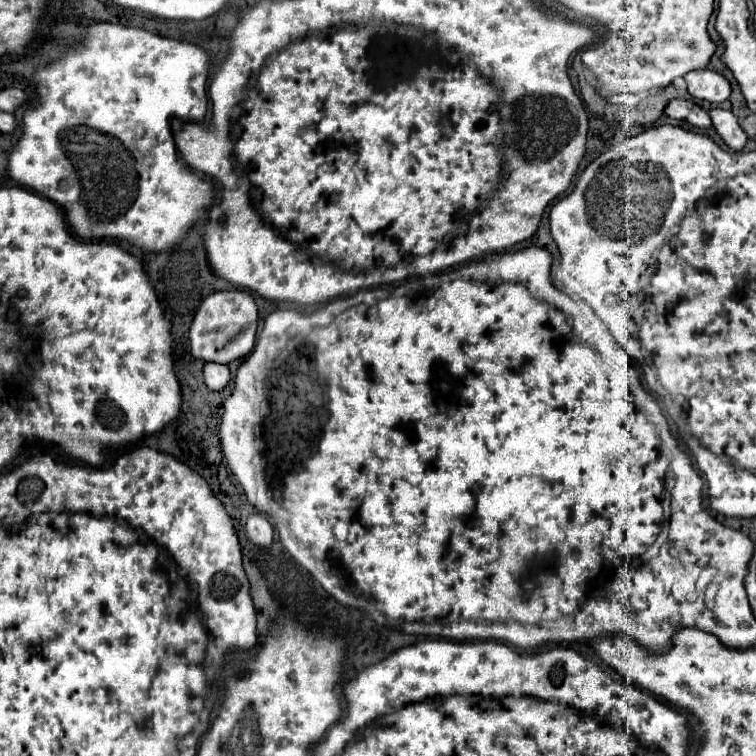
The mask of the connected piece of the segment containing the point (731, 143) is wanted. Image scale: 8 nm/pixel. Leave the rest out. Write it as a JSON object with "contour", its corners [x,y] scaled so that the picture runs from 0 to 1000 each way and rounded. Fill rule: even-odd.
{"contour":[[[940,144],[938,152],[940,152],[946,173],[954,179],[959,192],[970,200],[980,200],[988,189],[988,179],[978,168],[975,155],[967,147],[956,147],[956,144]]]}

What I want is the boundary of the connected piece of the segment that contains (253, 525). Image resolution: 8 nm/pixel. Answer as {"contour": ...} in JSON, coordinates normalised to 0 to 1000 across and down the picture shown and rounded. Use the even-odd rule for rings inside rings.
{"contour":[[[343,679],[329,681],[324,702],[327,702],[327,713],[335,721],[340,721],[343,726],[356,726],[358,724],[358,718],[361,718],[361,697],[353,689],[351,681],[343,681]]]}

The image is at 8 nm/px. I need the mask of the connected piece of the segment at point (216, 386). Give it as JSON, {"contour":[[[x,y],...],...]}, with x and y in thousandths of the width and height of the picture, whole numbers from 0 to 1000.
{"contour":[[[271,480],[269,491],[271,491],[271,509],[282,517],[292,517],[306,501],[303,485],[292,480]]]}

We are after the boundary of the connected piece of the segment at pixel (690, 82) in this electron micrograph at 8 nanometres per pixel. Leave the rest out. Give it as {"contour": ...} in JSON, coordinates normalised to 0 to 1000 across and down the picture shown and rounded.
{"contour":[[[940,91],[911,94],[906,99],[906,107],[909,107],[909,120],[919,131],[954,136],[954,134],[962,134],[967,126],[964,107],[954,97],[940,94]]]}

